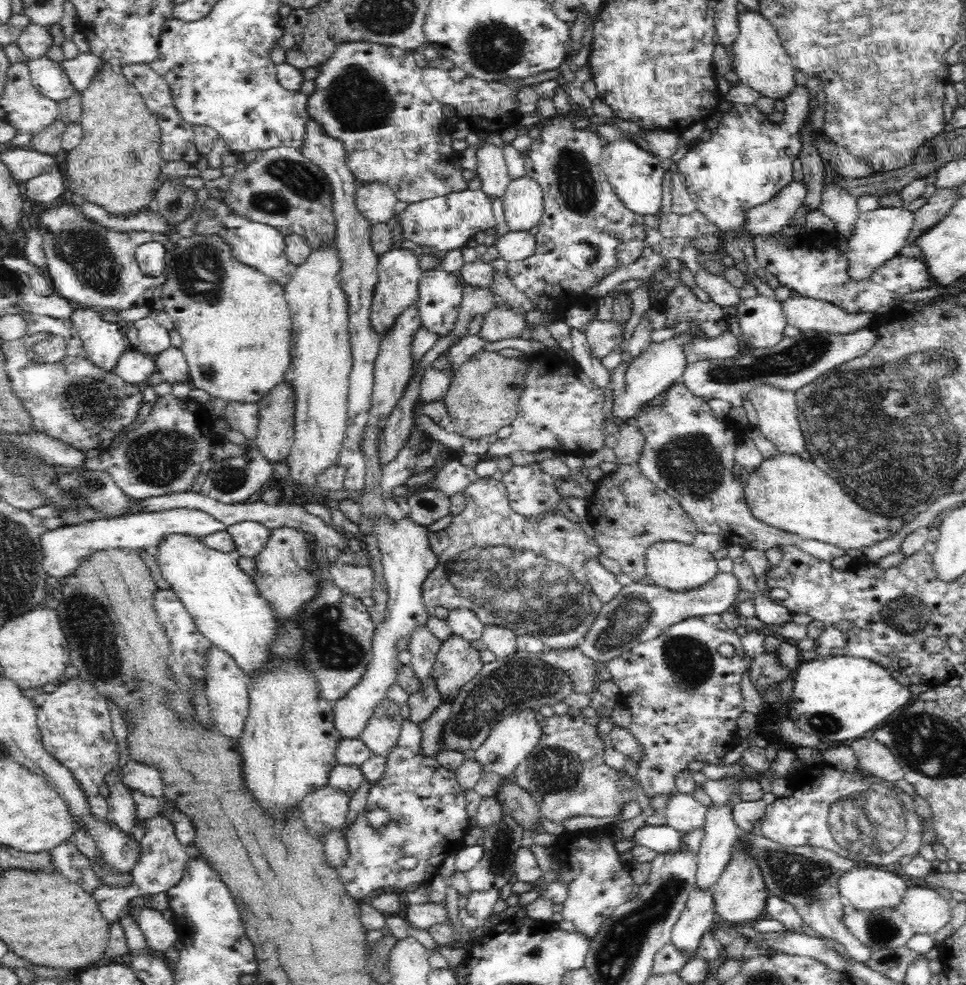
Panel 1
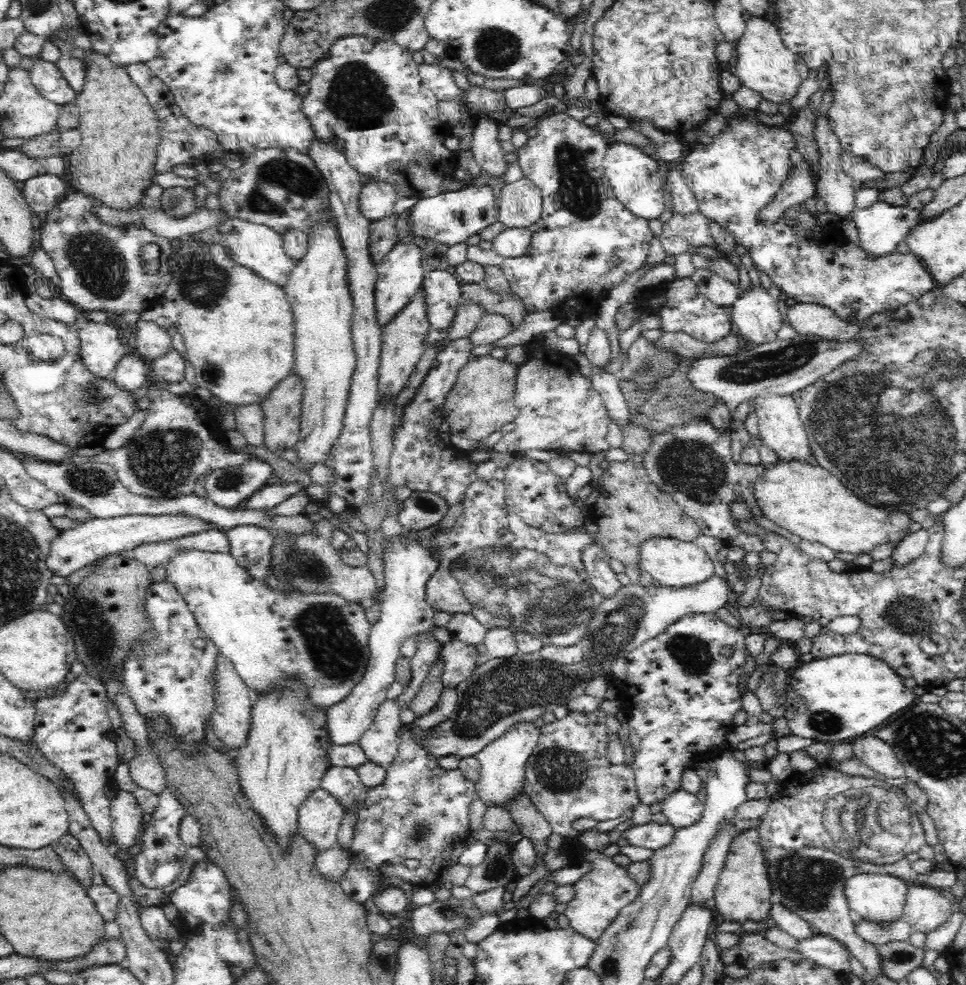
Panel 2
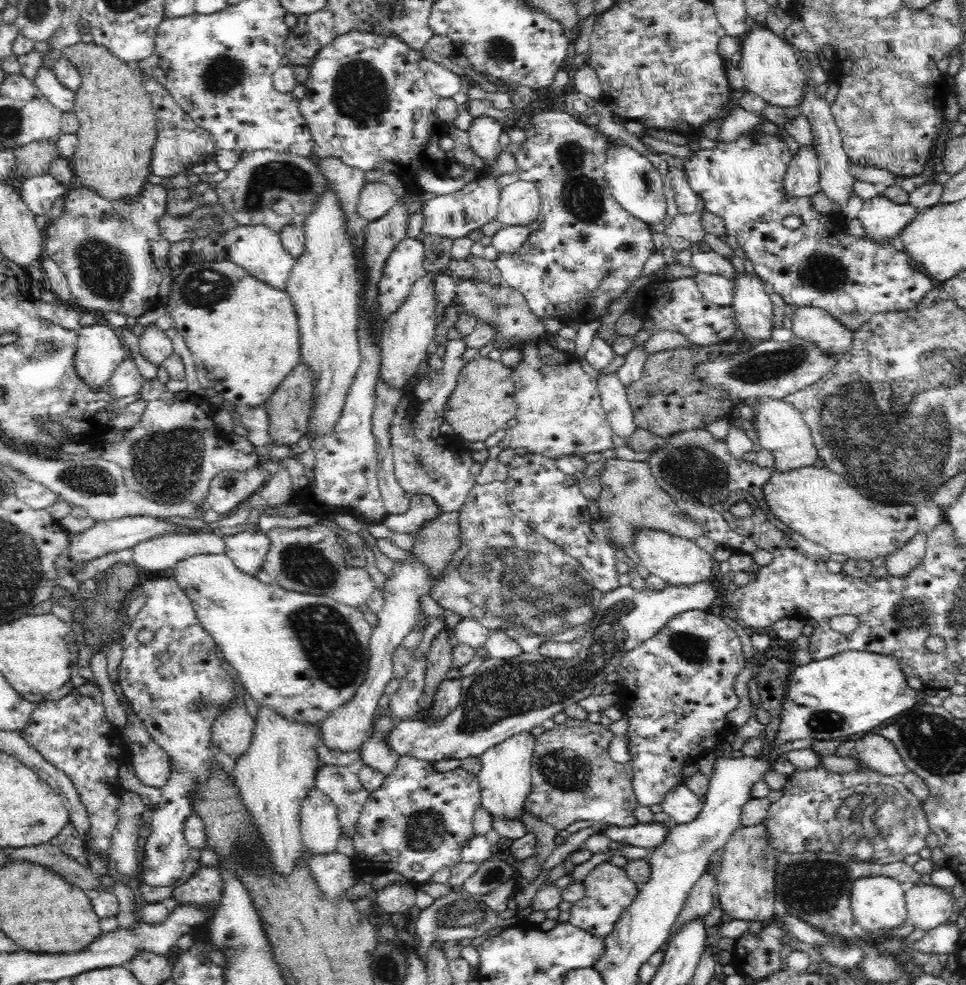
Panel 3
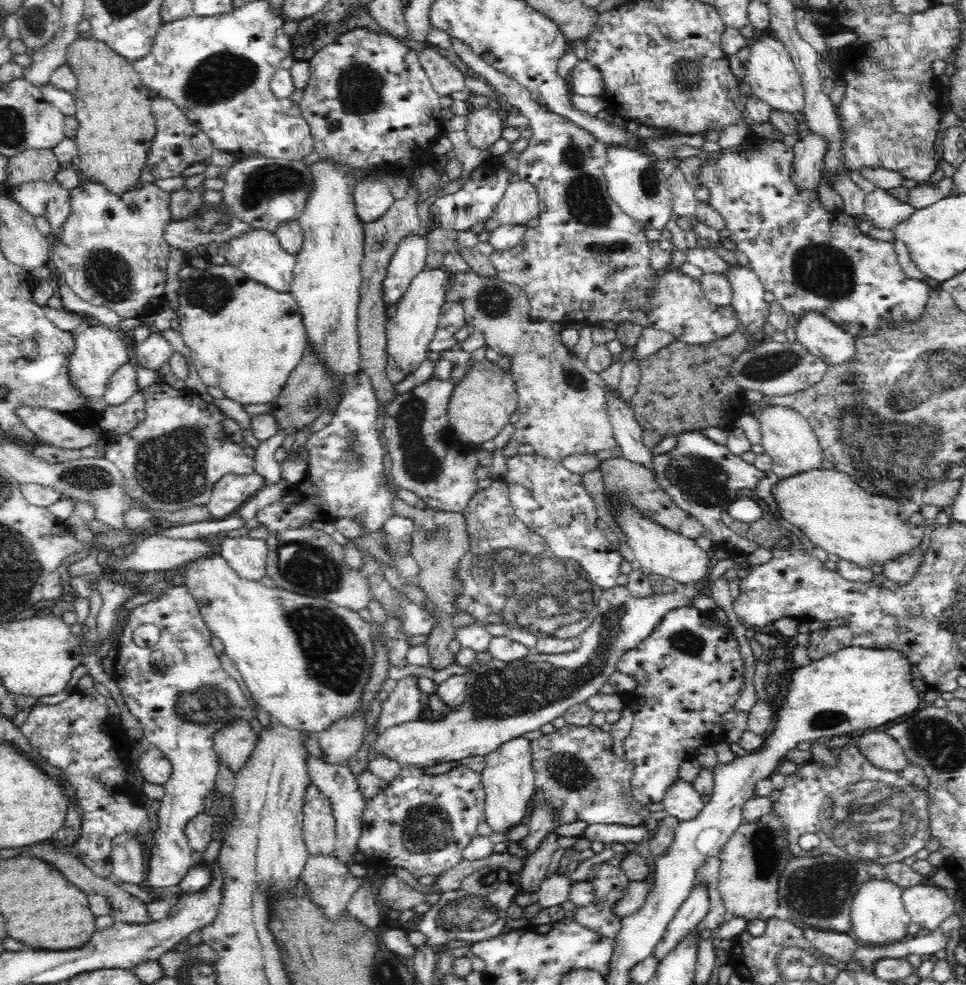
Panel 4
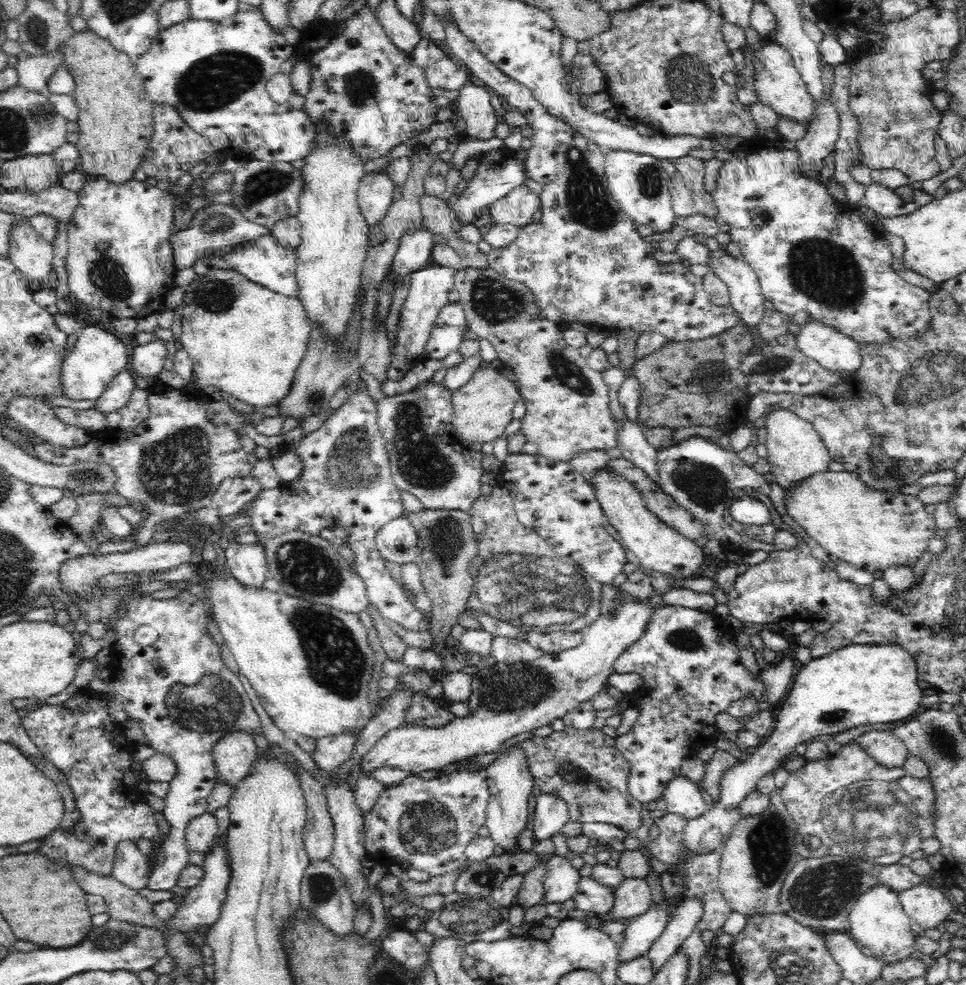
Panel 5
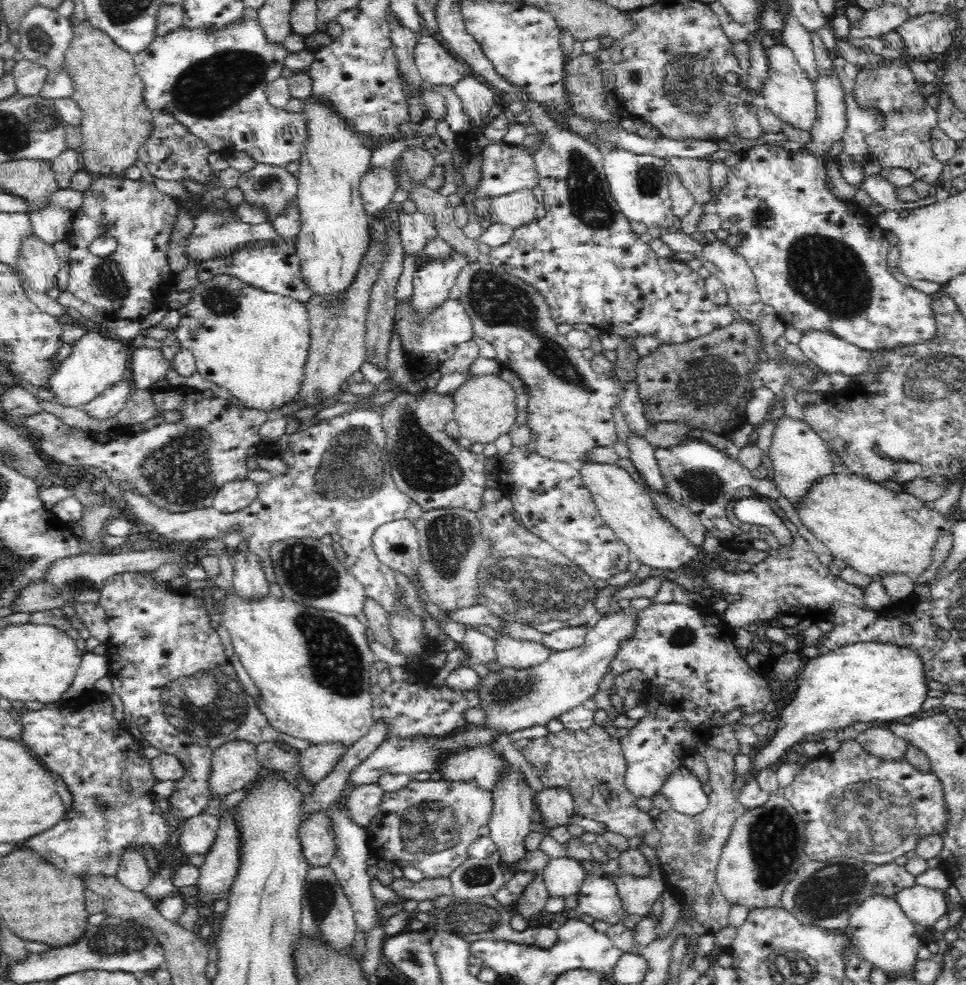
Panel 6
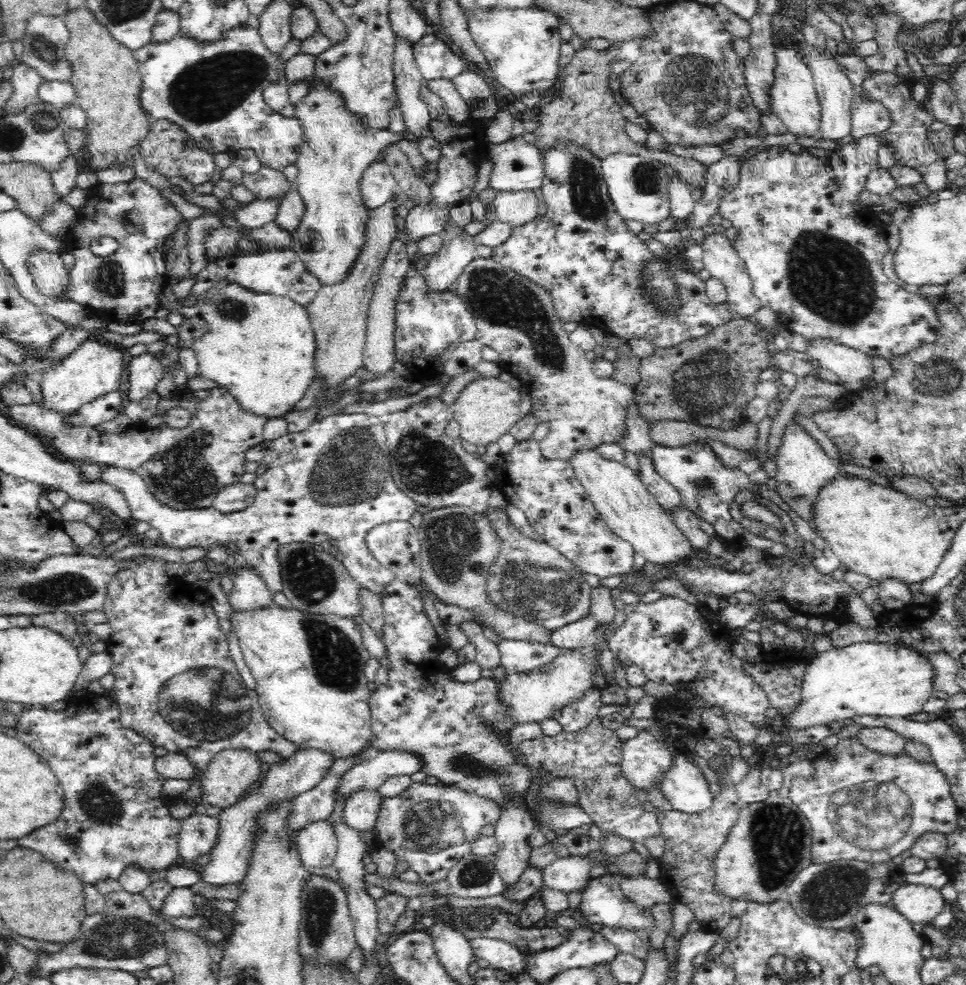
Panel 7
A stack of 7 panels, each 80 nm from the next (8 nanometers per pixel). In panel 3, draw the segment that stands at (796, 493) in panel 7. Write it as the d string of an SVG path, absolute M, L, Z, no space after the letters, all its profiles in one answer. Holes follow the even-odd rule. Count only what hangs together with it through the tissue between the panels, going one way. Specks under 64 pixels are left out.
M783 399L758 400L755 405L755 422L762 449L770 451L775 458L773 468L778 472L789 472L798 468L812 467L818 460L818 449L812 433L801 412Z

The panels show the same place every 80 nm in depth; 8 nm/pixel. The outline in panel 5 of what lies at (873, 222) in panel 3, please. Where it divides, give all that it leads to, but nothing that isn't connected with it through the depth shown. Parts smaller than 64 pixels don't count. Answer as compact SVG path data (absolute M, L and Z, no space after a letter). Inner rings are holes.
M874 181L866 187L862 200L862 205L873 210L877 219L906 216L917 209L915 203L902 200L892 189Z

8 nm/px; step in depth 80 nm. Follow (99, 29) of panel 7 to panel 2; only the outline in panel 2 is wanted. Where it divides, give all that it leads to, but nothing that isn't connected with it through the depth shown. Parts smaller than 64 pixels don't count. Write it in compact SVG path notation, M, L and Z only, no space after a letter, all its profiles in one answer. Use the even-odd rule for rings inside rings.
M56 33L50 39L62 55L82 59L88 67L83 89L77 93L74 102L80 112L81 143L68 156L70 190L90 195L100 204L117 211L136 208L157 174L155 162L161 135L154 108L126 68L113 64L92 47L80 50L74 43L60 41Z

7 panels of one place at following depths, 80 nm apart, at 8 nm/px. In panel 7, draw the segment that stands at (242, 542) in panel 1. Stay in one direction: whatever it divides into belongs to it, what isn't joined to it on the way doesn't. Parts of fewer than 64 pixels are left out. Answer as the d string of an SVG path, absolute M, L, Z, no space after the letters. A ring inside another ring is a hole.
M242 568L232 574L233 589L228 595L230 606L238 613L255 612L273 604L272 591L253 568Z

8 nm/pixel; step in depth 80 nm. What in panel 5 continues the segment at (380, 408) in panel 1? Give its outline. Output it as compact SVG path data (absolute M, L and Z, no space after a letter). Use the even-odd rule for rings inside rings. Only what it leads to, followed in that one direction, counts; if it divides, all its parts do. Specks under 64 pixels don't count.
M430 263L419 272L414 272L410 278L409 293L401 306L400 318L397 323L397 343L394 355L391 355L387 378L400 380L427 353L424 350L429 334L432 332L435 318L440 309L448 304L448 292L454 287L454 276L457 270Z

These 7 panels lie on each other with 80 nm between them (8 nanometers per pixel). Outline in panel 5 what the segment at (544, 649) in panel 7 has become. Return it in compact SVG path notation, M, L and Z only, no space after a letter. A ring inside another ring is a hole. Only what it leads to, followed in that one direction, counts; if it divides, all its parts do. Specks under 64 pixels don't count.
M494 637L492 640L492 656L498 663L510 665L530 662L544 653L538 647L531 646L527 640L506 637Z

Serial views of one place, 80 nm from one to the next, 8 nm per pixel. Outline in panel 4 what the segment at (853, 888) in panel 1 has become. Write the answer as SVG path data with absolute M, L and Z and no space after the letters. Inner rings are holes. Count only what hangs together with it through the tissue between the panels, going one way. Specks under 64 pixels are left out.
M874 879L864 882L853 894L851 906L851 935L860 945L894 944L910 936L906 933L910 915L901 899L903 888L890 880Z

